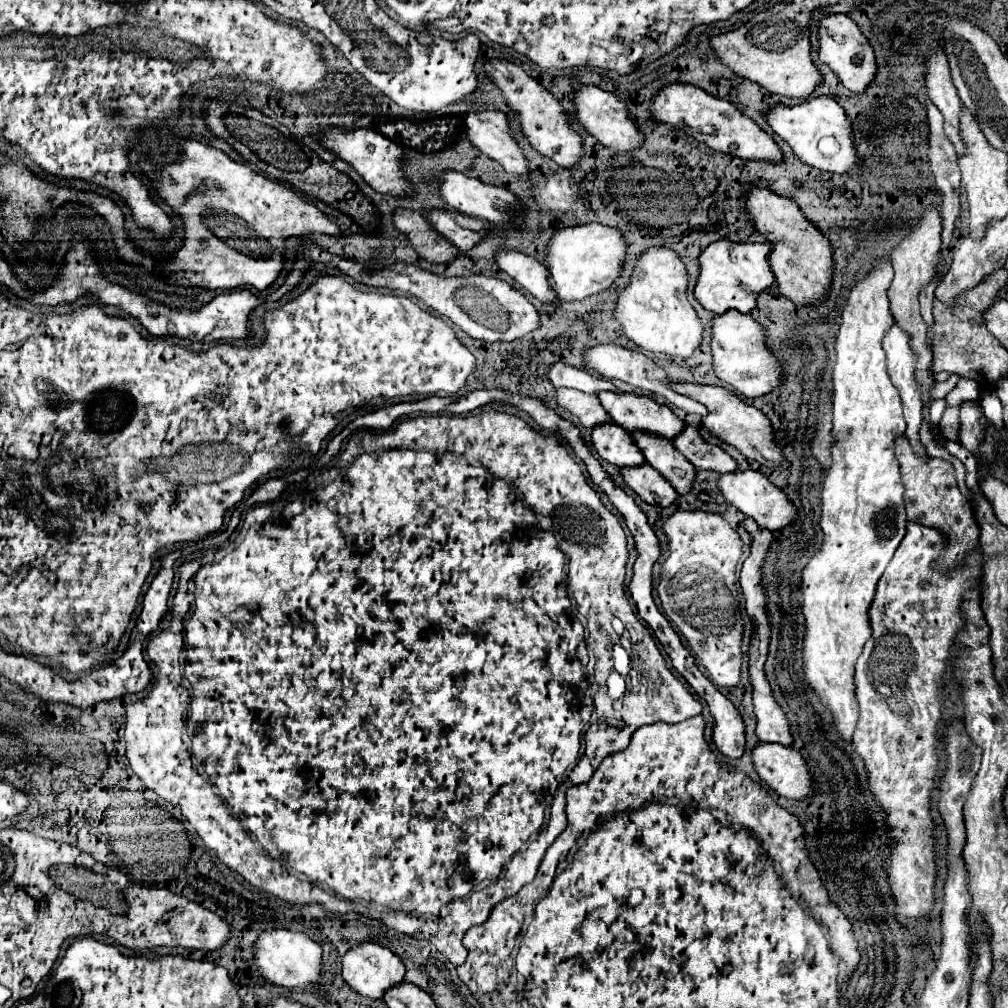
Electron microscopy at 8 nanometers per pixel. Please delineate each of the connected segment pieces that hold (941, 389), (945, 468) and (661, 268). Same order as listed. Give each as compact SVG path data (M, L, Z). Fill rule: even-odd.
M952 374L950 378L945 382L936 382L931 391L931 401L929 406L937 399L944 398L950 391L954 389L954 385L959 381L959 377L956 374Z
M906 435L896 437L896 459L900 463L902 483L906 487L904 491L904 503L906 503L906 515L908 521L916 521L928 527L940 529L948 537L948 551L946 557L942 557L934 567L952 567L956 565L970 549L974 549L978 543L978 525L974 521L972 509L968 509L968 499L960 493L954 467L946 459L938 457L920 457L912 451L912 445Z
M668 247L646 249L634 267L628 285L616 299L612 317L624 333L644 351L690 357L702 341L702 323L686 299L686 267Z

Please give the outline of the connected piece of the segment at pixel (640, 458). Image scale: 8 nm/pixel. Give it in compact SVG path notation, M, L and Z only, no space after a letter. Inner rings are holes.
M616 423L592 427L592 445L604 461L616 467L632 467L644 463L644 455L632 441L630 433Z

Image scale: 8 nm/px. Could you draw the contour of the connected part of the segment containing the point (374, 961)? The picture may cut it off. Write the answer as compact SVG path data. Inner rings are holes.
M362 943L342 957L344 981L364 997L382 999L384 989L404 979L404 963L378 943Z

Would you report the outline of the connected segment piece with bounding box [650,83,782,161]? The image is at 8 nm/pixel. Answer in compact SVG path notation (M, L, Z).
M670 83L664 85L650 101L650 115L660 123L668 123L678 131L694 137L696 141L706 143L710 149L738 155L744 159L770 159L780 161L782 153L774 139L760 129L750 117L742 115L732 103L726 99L718 99L696 85L686 83Z

